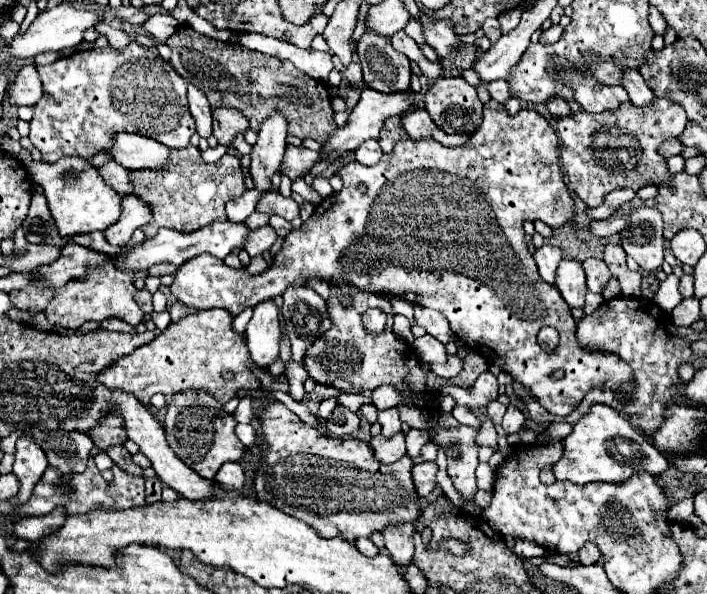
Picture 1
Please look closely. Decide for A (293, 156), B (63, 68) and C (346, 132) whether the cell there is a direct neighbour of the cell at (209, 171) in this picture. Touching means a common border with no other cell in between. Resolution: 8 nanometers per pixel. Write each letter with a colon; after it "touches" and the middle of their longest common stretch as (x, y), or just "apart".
A: apart
B: touches (181, 148)
C: apart

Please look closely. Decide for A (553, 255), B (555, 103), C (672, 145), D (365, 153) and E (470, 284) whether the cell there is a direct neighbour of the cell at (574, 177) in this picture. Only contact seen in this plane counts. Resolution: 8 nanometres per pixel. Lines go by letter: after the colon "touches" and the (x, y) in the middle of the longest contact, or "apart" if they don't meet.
A: apart
B: touches (562, 115)
C: touches (661, 144)
D: apart
E: touches (560, 164)

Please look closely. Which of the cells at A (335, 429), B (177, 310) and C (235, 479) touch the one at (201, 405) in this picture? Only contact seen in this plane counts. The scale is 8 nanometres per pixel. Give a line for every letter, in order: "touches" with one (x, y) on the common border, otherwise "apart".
A: apart
B: apart
C: touches (222, 465)

